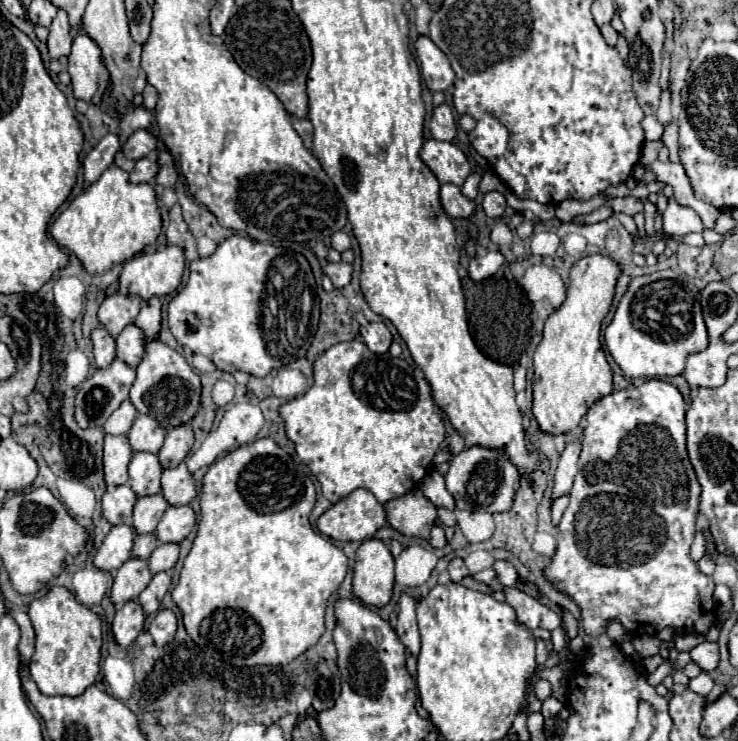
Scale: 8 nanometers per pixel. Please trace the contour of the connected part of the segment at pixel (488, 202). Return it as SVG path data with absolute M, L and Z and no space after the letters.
M490 191L490 193L484 195L482 207L484 207L484 213L488 217L502 217L504 215L504 209L506 209L506 199L498 191Z

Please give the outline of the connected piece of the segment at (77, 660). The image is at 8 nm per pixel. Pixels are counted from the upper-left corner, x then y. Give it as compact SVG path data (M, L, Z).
M52 587L44 597L30 603L28 615L36 631L36 651L30 661L30 675L44 695L78 697L100 681L102 623L96 613L80 605L66 587Z

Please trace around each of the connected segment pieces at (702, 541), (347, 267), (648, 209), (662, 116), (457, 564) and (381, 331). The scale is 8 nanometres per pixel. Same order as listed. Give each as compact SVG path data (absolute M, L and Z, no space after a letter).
M698 531L698 533L696 533L696 539L694 539L694 543L692 543L690 555L692 555L692 559L698 561L704 553L706 553L706 537L704 537L702 531Z
M326 263L324 265L324 273L332 279L334 287L346 287L352 279L352 265L350 263Z
M651 202L644 203L643 214L645 218L645 229L648 235L654 233L654 214L656 212L656 205Z
M664 89L662 91L662 101L660 101L660 107L658 107L658 113L656 113L658 121L662 125L668 125L670 123L670 89Z
M456 557L456 559L450 561L448 573L450 573L450 579L452 579L452 581L462 581L464 577L470 575L470 571L466 569L466 565L464 565L464 561L462 561L460 557Z
M368 323L368 327L360 329L360 335L364 335L364 341L372 353L386 353L392 343L392 333L384 323Z

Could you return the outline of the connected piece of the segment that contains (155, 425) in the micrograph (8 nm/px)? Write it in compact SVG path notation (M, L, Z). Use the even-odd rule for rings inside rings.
M138 415L128 433L134 451L158 453L164 443L164 437L166 437L166 429L150 415Z

